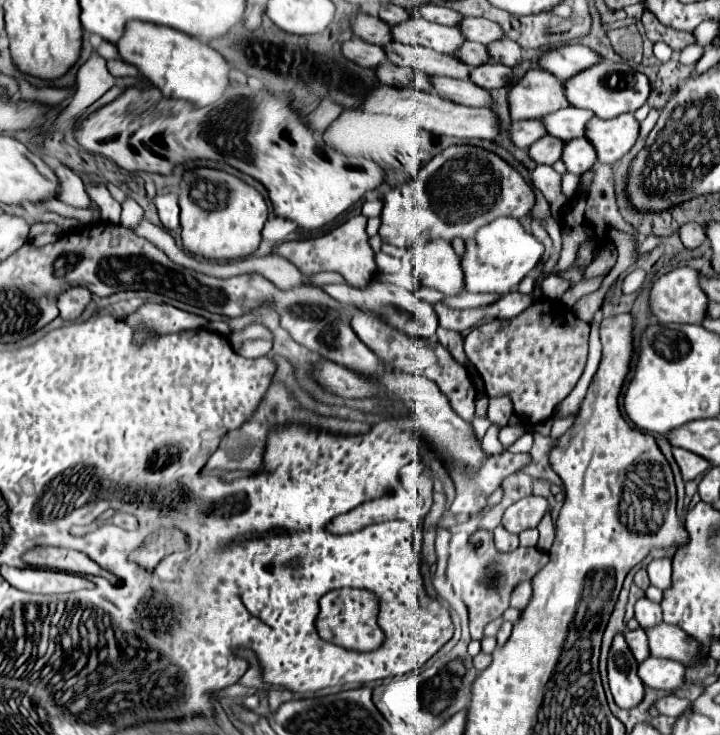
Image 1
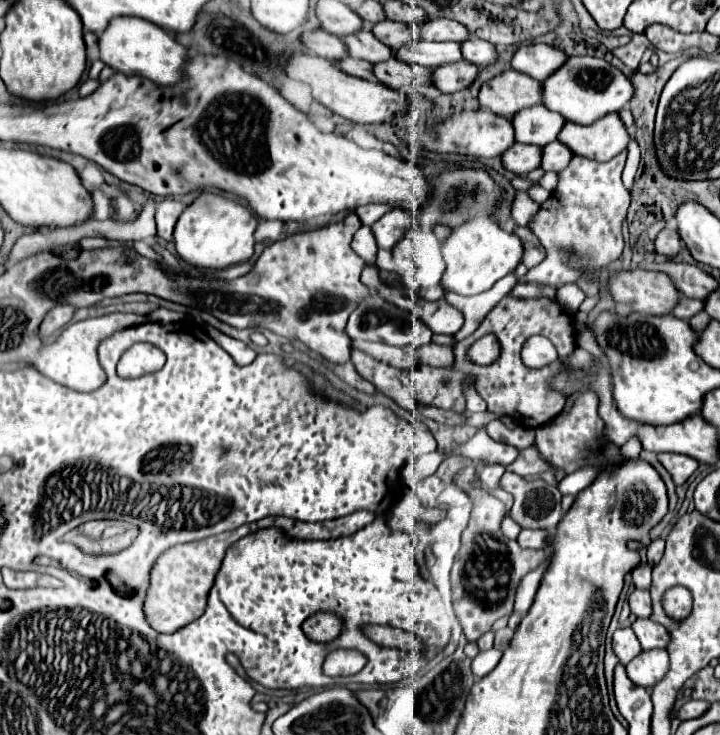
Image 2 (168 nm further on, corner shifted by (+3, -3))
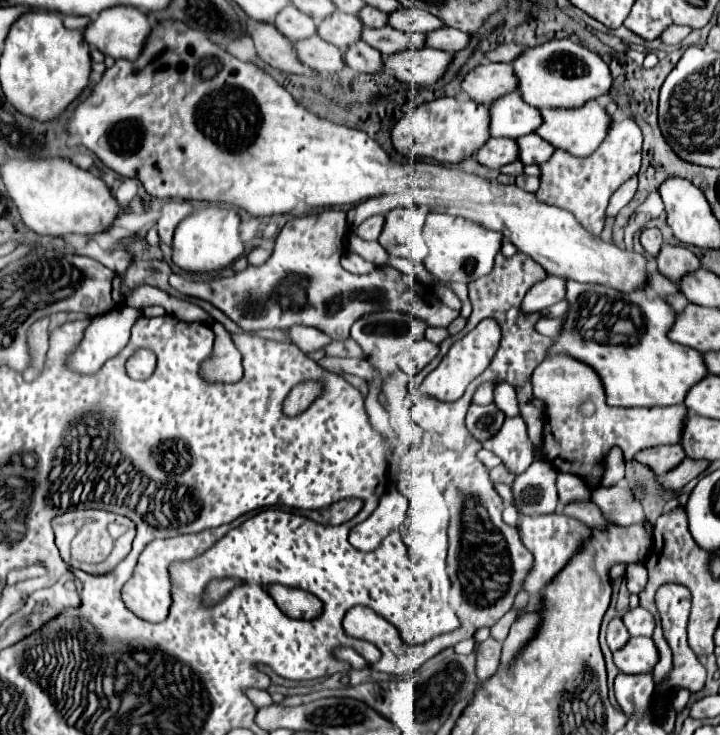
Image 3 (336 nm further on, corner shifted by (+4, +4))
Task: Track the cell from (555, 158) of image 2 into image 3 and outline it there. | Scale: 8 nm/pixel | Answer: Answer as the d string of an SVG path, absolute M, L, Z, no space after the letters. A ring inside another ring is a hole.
M530 133L526 137L518 137L518 161L522 161L524 165L540 165L542 161L548 161L550 153L554 151L554 147L550 147L548 141L542 141L542 137Z

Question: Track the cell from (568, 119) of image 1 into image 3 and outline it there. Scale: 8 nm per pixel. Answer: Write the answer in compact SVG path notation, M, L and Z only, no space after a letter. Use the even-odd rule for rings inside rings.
M506 93L488 105L490 111L490 137L518 139L534 133L542 123L538 109L526 105L518 93Z

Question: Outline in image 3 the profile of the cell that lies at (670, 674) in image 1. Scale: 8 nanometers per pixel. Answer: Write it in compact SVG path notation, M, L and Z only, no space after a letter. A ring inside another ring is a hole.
M632 637L624 647L614 651L614 663L622 673L648 673L658 663L658 651L650 637Z

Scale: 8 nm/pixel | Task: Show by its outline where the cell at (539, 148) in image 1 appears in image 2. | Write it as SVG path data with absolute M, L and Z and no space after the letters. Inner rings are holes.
M513 144L503 156L503 166L519 176L529 174L535 168L541 168L543 148L531 144Z

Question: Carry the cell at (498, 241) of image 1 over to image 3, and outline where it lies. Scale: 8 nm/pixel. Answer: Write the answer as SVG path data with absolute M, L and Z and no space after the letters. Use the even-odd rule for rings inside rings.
M428 213L422 235L428 245L428 257L424 259L424 267L440 281L470 283L478 277L484 277L494 267L494 257L500 251L502 243L502 233L494 233L474 221L444 213Z

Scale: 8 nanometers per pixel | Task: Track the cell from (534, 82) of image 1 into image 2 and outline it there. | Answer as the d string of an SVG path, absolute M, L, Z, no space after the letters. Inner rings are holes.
M507 70L481 86L479 102L485 110L513 118L525 108L543 104L543 84L521 72Z

